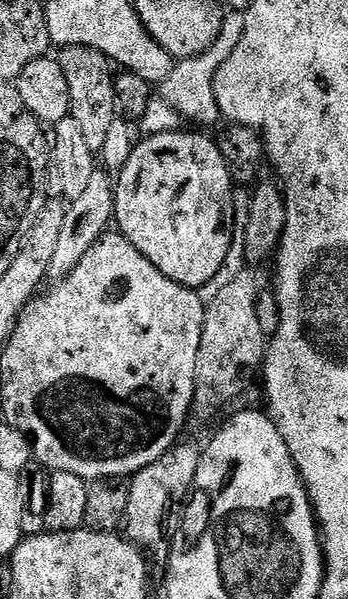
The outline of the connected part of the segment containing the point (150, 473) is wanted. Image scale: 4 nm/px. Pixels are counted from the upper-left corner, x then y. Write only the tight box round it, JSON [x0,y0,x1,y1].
[125,444,200,551]

